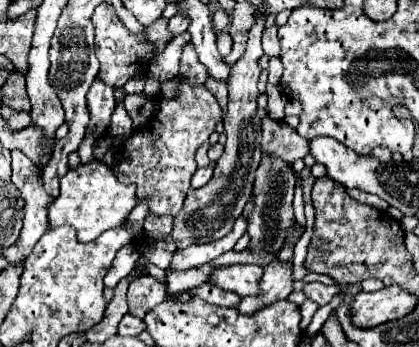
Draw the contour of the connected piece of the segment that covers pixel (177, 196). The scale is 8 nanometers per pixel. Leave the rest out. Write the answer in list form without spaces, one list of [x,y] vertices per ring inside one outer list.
[[[184,79],[180,81],[180,95],[176,99],[158,97],[156,103],[160,105],[158,115],[142,131],[132,133],[122,145],[114,173],[122,183],[136,185],[138,201],[148,199],[152,213],[176,215],[182,209],[190,179],[196,171],[194,153],[214,133],[216,125],[222,121],[222,111],[206,87],[190,87]]]

